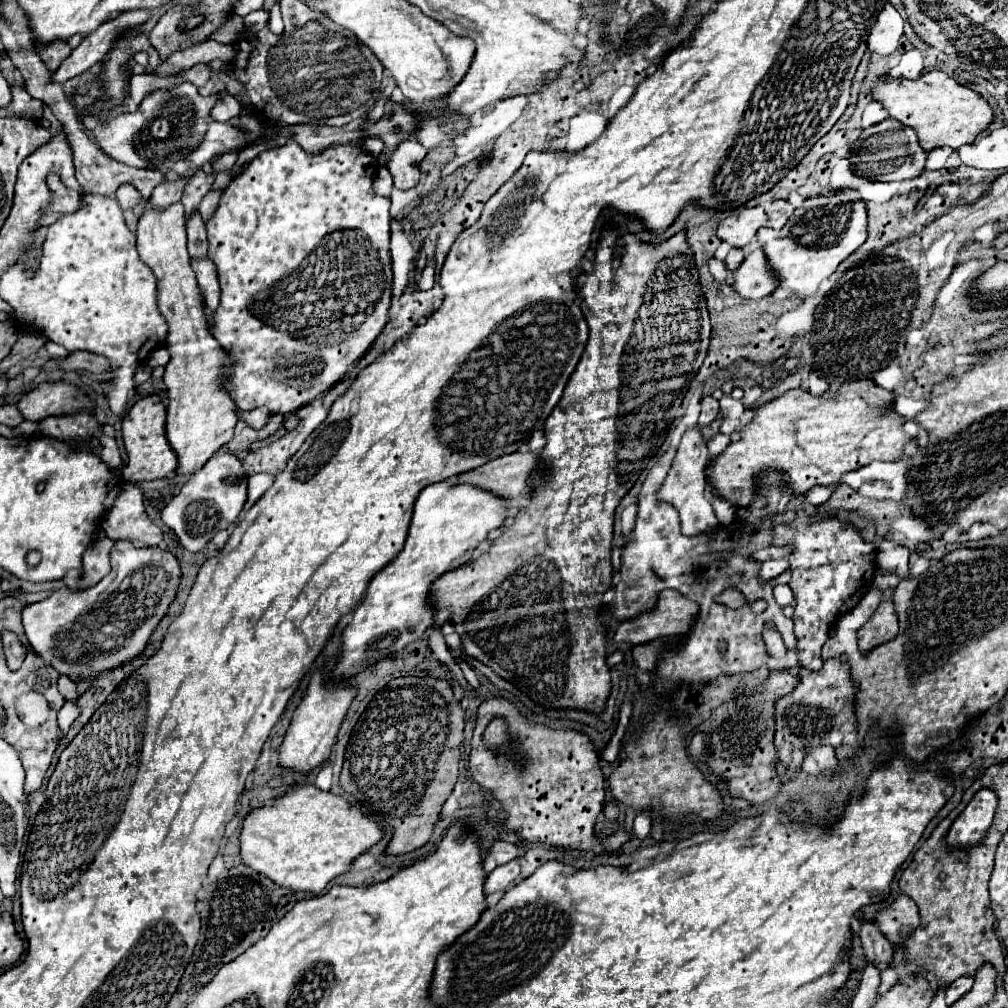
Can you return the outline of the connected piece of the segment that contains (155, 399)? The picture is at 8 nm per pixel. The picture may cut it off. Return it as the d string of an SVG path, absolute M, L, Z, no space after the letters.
M157 394L145 396L139 402L133 404L133 408L127 412L123 420L123 442L129 454L129 462L123 468L123 478L131 482L139 480L155 480L155 478L167 478L177 470L177 454L171 448L167 434L165 434L165 404Z

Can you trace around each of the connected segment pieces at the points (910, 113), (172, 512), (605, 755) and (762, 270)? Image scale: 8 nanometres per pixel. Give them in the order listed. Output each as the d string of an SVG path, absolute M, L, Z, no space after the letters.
M939 70L925 72L915 80L883 76L871 88L871 96L887 110L891 118L911 126L917 132L923 150L933 150L939 146L957 150L963 144L971 144L993 120L991 106L977 92L961 86Z
M215 454L207 460L207 464L197 470L183 486L181 492L171 498L171 502L161 510L161 518L165 526L169 526L183 548L191 552L199 552L207 540L219 530L229 528L239 516L243 504L247 500L247 476L243 464L233 454Z
M617 728L615 734L611 736L611 740L599 750L599 756L607 762L615 762L617 760L617 752L621 748L621 740L623 740L623 734L625 734L625 728Z
M759 248L753 250L749 256L745 256L739 268L731 270L731 278L733 278L731 288L743 298L759 300L769 296L777 288L777 280L773 278L765 262L763 250Z

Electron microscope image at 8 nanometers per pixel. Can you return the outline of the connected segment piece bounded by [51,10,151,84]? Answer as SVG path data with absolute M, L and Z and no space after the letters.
M135 10L135 12L123 12L119 18L103 24L101 28L97 28L91 36L87 36L65 60L63 64L51 72L51 80L55 80L55 84L63 84L65 80L85 72L87 68L91 68L93 64L101 62L103 56L109 52L109 48L113 46L113 40L125 30L125 28L135 28L139 24L143 24L151 14L147 10Z

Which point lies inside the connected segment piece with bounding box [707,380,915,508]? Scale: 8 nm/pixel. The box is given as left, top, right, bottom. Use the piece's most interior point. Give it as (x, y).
(816, 439)

